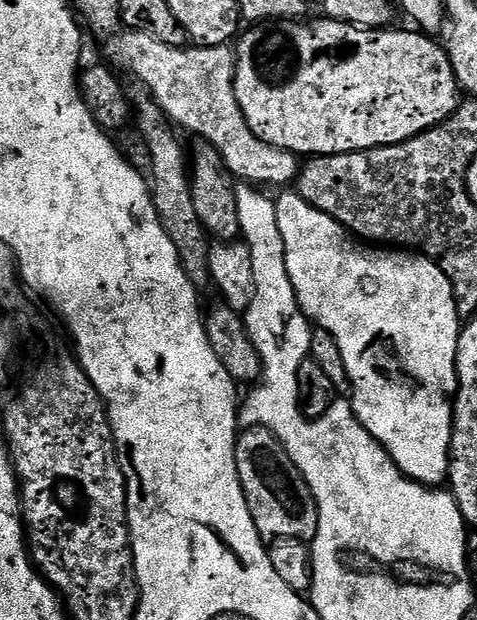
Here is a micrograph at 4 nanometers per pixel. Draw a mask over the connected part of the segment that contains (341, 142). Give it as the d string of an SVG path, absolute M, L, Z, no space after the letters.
M326 16L320 17L320 19L320 22L315 22L312 26L306 26L308 23L303 20L255 24L242 31L241 37L238 39L239 46L234 47L237 102L241 104L241 112L249 124L249 128L253 128L253 132L258 138L265 140L265 144L287 150L296 156L355 154L359 150L372 150L378 146L401 144L405 140L417 137L418 134L424 134L426 130L440 126L459 107L461 101L459 81L453 72L446 47L440 41L435 42L437 40L434 37L414 29L411 31L395 30L396 28L364 28L351 26L347 22L334 22L332 18Z

